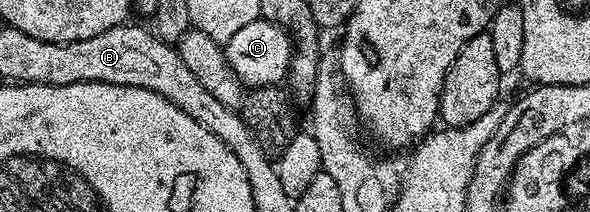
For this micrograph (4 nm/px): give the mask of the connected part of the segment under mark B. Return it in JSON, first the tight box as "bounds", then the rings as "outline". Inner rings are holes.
{"bounds":[70,23,273,181],"outline":[[[123,23],[114,29],[100,33],[85,41],[70,42],[70,46],[80,51],[80,59],[88,59],[88,83],[126,84],[128,87],[148,88],[166,96],[188,115],[206,125],[238,157],[242,167],[250,167],[254,181],[264,179],[264,167],[273,166],[267,151],[257,142],[255,136],[239,112],[215,100],[211,93],[199,84],[182,57],[169,43],[158,38],[151,30]]]}

